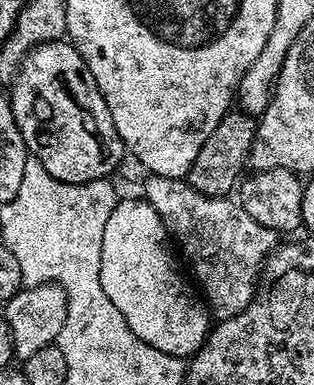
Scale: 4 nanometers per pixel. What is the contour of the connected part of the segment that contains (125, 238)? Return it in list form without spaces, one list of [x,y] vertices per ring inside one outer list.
[[[139,198],[139,203],[117,202],[114,213],[110,213],[110,221],[106,221],[106,229],[102,229],[100,244],[102,244],[103,259],[100,260],[100,284],[102,293],[110,297],[114,309],[122,313],[126,325],[146,345],[162,349],[162,353],[170,353],[181,357],[191,357],[204,345],[204,340],[208,337],[210,330],[210,311],[207,306],[198,298],[193,284],[179,271],[172,267],[173,248],[164,244],[164,239],[169,236],[164,227],[162,217],[150,205],[145,198]]]

